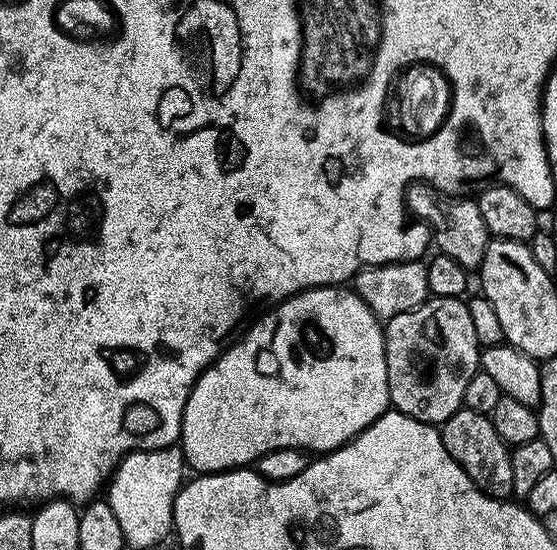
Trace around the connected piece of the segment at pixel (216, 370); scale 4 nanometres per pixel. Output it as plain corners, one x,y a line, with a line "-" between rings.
343,285
313,287
310,291
301,291
298,295
289,297
283,303
274,304
270,310
268,315
266,313
260,314
246,328
248,331
244,339
236,338
210,367
203,370
199,380
196,381
189,393
187,404
183,410
181,450
184,460
190,466
192,463
197,469
196,472
214,473
216,471
243,469
254,464
255,460
260,459
262,455
273,449
297,447
308,453
336,451
338,447
343,447
352,439
356,439
366,427
373,425
373,421
377,421
389,409
391,398
389,397
389,377
385,365
384,328
381,326
381,320
372,313
369,305
365,305
365,301
355,290
348,289

